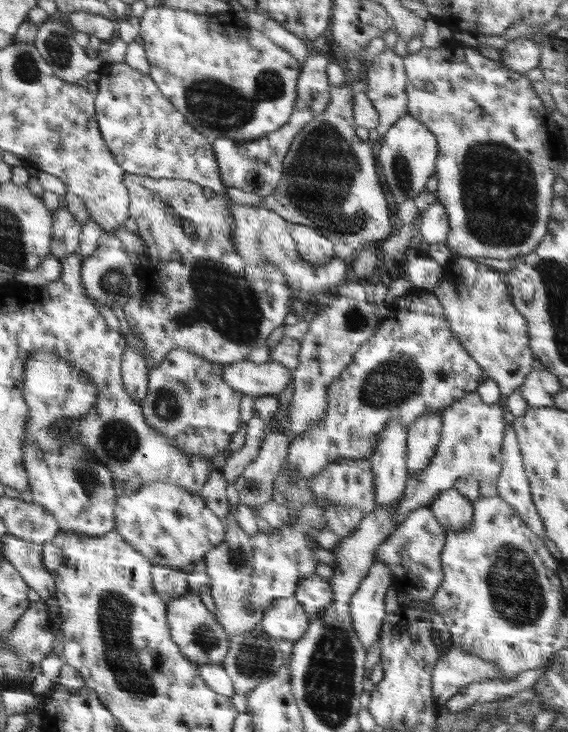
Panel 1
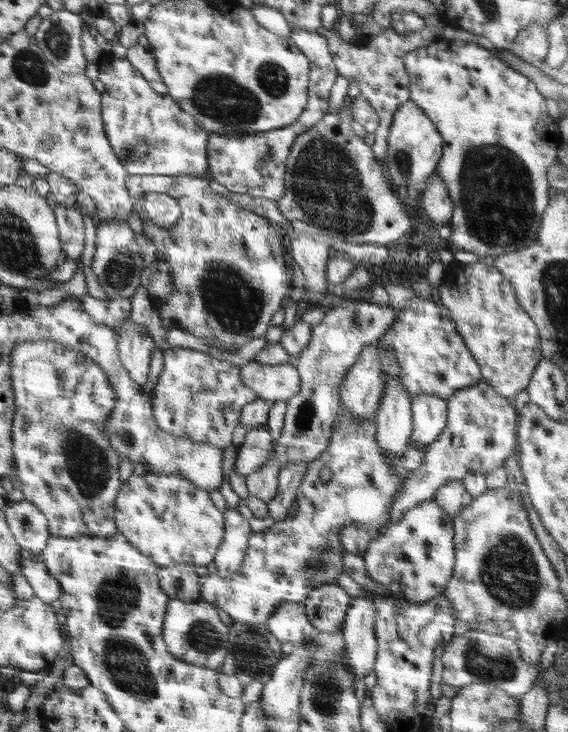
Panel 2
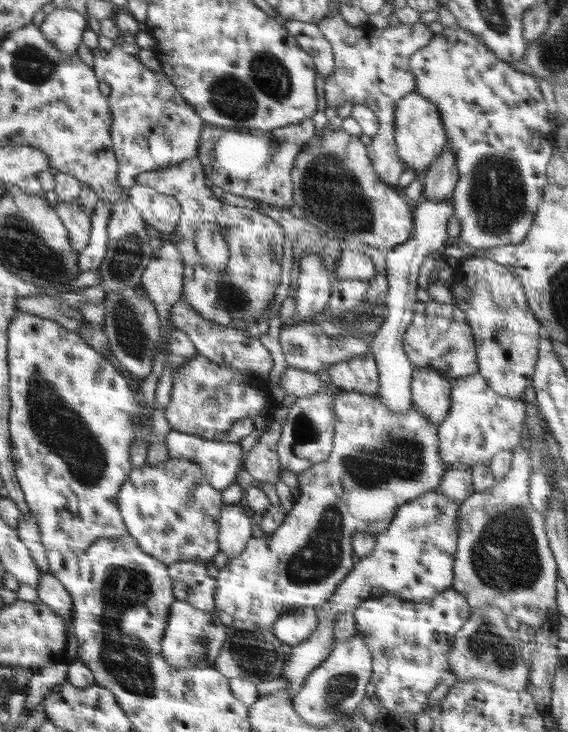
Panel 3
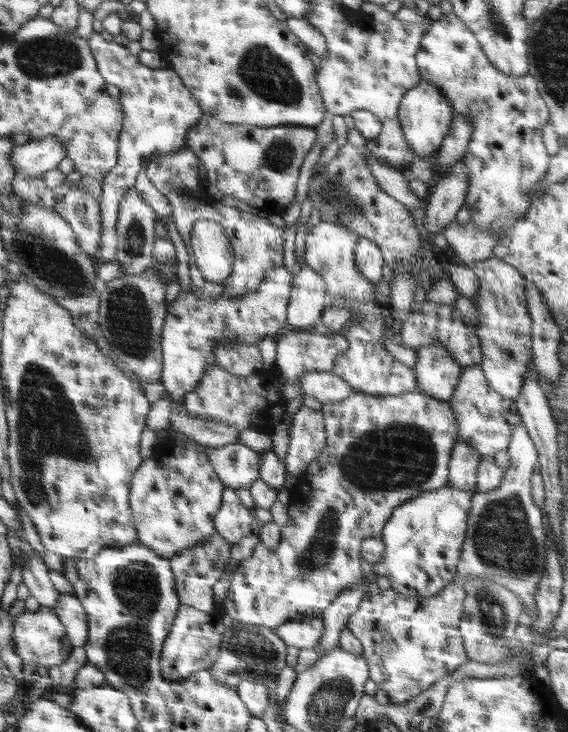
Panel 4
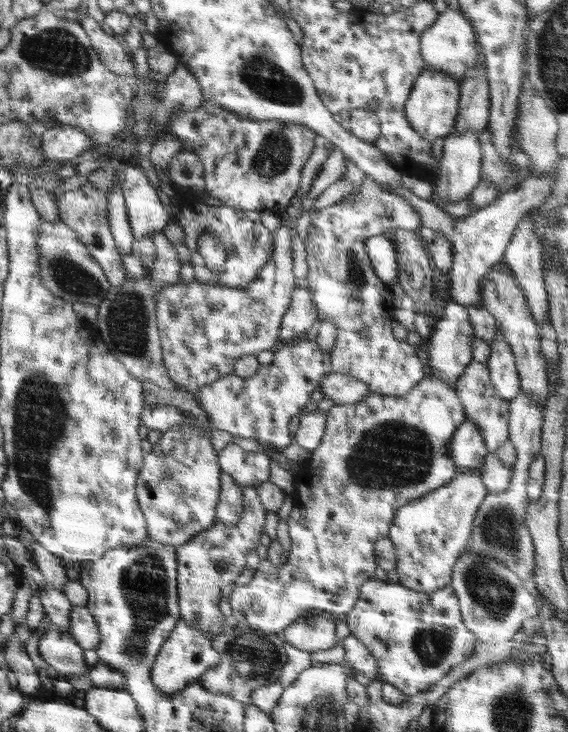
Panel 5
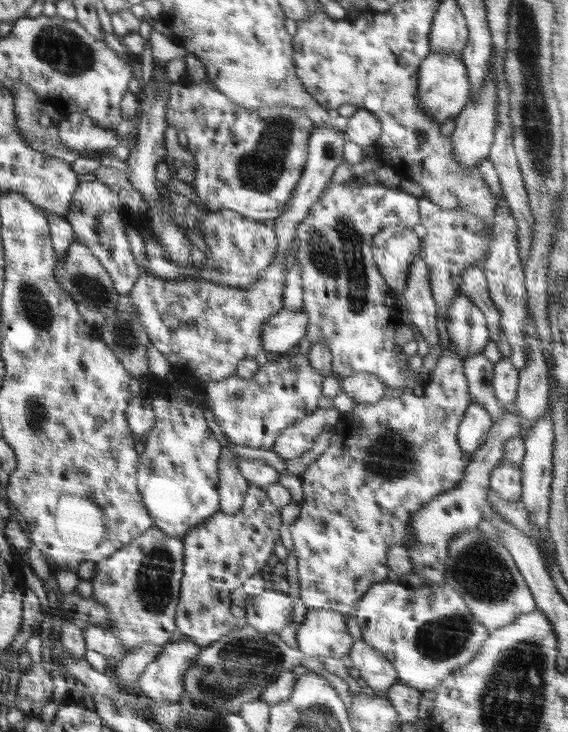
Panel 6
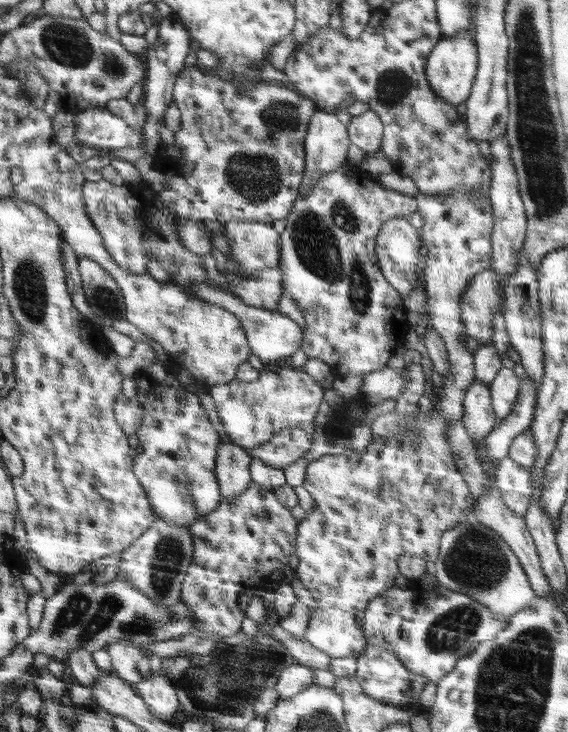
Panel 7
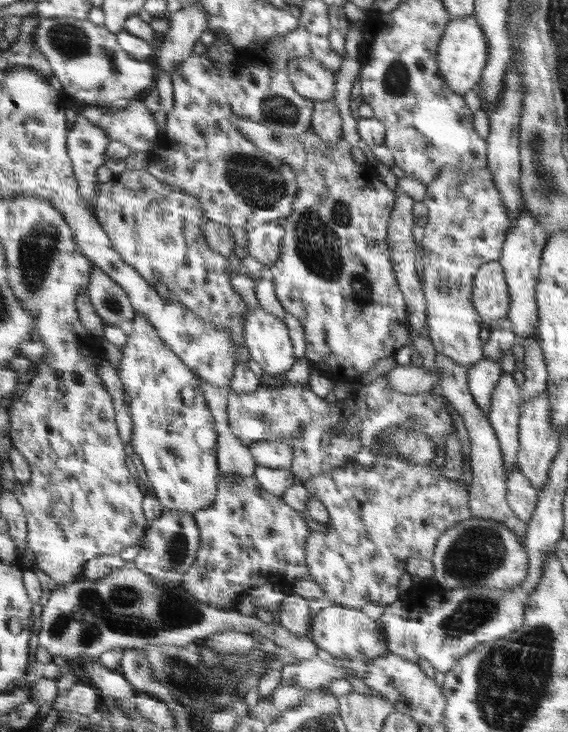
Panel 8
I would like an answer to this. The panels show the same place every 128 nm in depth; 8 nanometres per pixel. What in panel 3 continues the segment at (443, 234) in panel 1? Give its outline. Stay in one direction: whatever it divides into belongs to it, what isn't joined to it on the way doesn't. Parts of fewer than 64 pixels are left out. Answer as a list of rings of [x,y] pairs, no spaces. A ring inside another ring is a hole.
[[[445,144],[444,151],[426,172],[421,175],[426,200],[446,200],[453,196],[459,174],[456,168],[454,153]]]

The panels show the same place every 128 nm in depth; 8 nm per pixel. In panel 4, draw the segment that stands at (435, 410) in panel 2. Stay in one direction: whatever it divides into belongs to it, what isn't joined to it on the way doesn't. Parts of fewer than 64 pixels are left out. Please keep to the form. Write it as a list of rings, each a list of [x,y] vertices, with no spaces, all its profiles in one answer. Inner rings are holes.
[[[443,344],[424,346],[417,351],[413,367],[416,386],[424,394],[446,403],[451,399],[463,369],[448,355]]]

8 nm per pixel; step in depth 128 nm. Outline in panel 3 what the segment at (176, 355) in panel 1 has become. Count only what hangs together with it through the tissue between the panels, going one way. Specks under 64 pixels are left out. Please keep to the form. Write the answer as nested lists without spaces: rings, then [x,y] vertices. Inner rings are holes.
[[[200,354],[180,367],[172,376],[173,389],[169,403],[165,406],[165,417],[171,430],[218,441],[237,420],[244,417],[254,420],[267,402],[274,407],[279,406],[270,394],[270,384],[264,375],[243,374]]]

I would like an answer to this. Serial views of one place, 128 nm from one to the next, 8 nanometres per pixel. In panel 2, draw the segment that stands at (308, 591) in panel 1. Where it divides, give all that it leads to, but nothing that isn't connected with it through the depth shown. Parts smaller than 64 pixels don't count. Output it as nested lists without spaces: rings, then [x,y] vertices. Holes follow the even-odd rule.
[[[322,584],[302,604],[314,628],[320,633],[334,634],[343,630],[352,600],[337,584]]]

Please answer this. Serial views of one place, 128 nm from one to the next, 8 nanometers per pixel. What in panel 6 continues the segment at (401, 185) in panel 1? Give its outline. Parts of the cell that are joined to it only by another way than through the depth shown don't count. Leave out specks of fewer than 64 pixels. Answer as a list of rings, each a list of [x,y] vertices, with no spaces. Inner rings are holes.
[[[431,52],[420,64],[418,79],[416,103],[420,103],[422,111],[438,125],[458,117],[470,101],[468,71],[457,52]]]

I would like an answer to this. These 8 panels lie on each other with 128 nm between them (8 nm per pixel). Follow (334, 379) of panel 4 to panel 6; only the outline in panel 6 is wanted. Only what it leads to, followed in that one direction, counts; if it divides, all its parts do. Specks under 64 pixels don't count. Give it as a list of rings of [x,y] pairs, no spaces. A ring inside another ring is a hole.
[[[357,372],[339,380],[342,392],[358,403],[372,404],[386,396],[385,384],[370,372]]]

